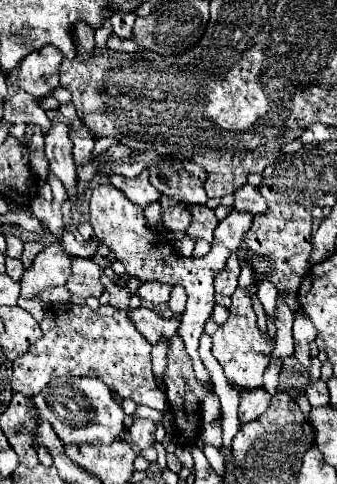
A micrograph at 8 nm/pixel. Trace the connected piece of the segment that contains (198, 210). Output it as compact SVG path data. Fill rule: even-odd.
M187 203L189 213L191 213L191 225L185 229L185 235L191 237L193 241L205 239L213 243L213 229L219 225L214 210L207 208L205 205Z

